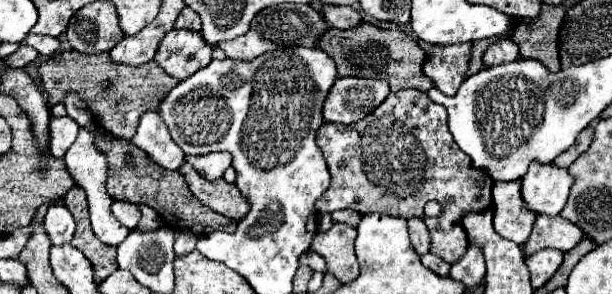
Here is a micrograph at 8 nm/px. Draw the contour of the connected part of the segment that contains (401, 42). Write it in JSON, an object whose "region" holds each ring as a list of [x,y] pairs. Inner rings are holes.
{"region":[[[361,22],[357,28],[349,28],[349,30],[329,28],[317,40],[317,46],[333,58],[339,76],[381,78],[389,82],[391,92],[399,92],[405,88],[427,92],[433,86],[431,80],[427,80],[427,76],[423,76],[421,72],[425,52],[409,34],[401,30],[381,30],[367,22]]]}

